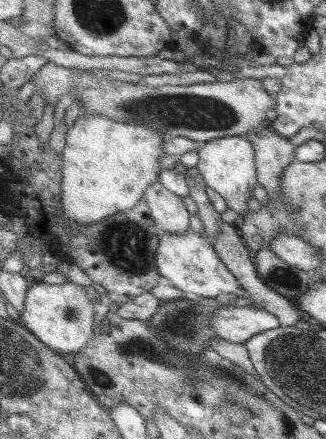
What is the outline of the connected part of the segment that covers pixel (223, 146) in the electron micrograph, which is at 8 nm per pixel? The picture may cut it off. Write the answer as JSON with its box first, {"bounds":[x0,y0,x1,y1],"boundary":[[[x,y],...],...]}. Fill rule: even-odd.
{"bounds":[198,136,259,218],"boundary":[[[241,136],[213,140],[202,144],[200,148],[200,164],[198,170],[203,174],[209,188],[221,194],[229,209],[236,211],[244,218],[249,215],[249,200],[254,197],[255,188],[259,186],[258,161],[255,160],[257,152],[253,142]]]}

